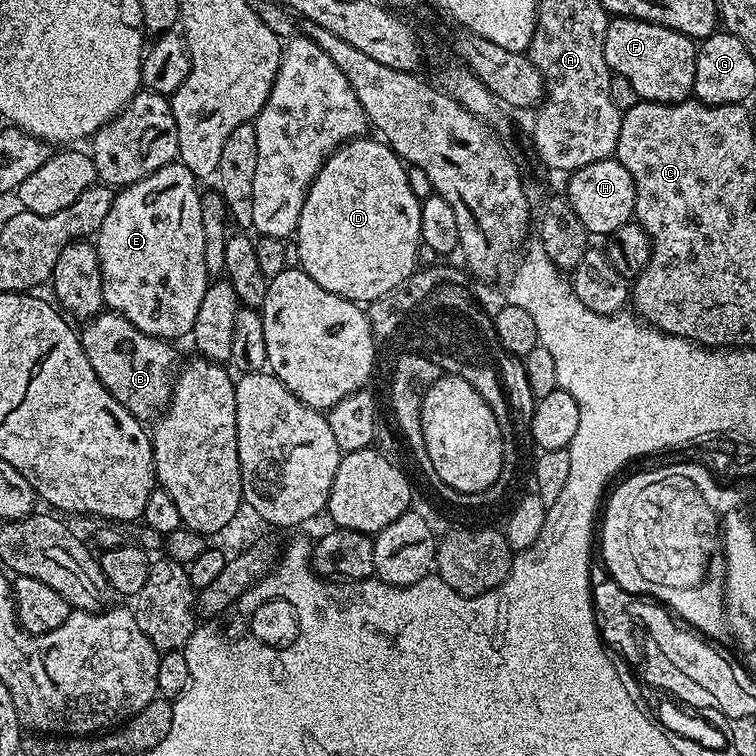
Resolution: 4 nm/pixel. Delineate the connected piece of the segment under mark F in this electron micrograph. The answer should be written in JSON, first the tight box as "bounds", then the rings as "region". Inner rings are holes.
{"bounds":[604,16,697,104],"region":[[[631,16],[609,19],[604,43],[606,62],[615,75],[629,80],[641,101],[676,104],[680,100],[689,99],[694,82],[696,50],[697,45],[692,37],[661,24],[633,20]]]}

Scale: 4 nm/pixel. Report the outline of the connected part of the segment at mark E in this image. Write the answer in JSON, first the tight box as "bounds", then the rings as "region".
{"bounds":[94,162,210,342],"region":[[[173,162],[138,182],[121,187],[116,192],[114,206],[110,206],[110,214],[106,214],[106,222],[102,222],[100,231],[94,237],[102,274],[104,308],[117,312],[122,318],[126,318],[126,322],[138,326],[138,330],[156,336],[159,340],[176,342],[179,336],[191,337],[194,318],[198,318],[198,306],[202,306],[202,298],[206,298],[206,290],[210,283],[210,277],[206,270],[206,234],[202,230],[202,206],[200,205],[202,192],[201,189],[196,189],[196,184],[198,184],[198,177],[195,174],[186,170],[184,164]]]}

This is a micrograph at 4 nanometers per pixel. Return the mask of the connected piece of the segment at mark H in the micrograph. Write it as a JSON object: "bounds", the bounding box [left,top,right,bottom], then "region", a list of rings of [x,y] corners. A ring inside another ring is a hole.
{"bounds":[566,158,636,237],"region":[[[614,158],[590,162],[590,166],[582,166],[567,177],[566,195],[570,206],[574,206],[574,214],[578,214],[582,226],[593,237],[611,237],[624,224],[633,219],[636,211],[636,191],[634,178],[630,178],[630,170],[622,166]]]}

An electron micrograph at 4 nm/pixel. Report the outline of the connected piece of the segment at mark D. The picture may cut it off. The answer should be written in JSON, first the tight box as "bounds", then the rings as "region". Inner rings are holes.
{"bounds":[294,138,422,302],"region":[[[357,138],[348,141],[347,144],[341,144],[331,156],[318,170],[318,174],[312,179],[312,184],[308,188],[308,193],[304,199],[302,206],[302,214],[298,218],[298,226],[294,233],[294,241],[296,240],[296,248],[294,244],[294,252],[300,255],[298,260],[299,267],[304,269],[304,273],[310,278],[314,278],[314,282],[318,282],[318,286],[322,286],[326,290],[330,290],[334,294],[344,296],[347,300],[357,302],[369,302],[378,299],[380,295],[386,294],[388,290],[394,289],[407,276],[411,275],[418,268],[416,255],[418,254],[418,246],[420,242],[420,205],[422,201],[414,194],[414,190],[410,190],[410,178],[408,177],[408,168],[400,156],[380,138],[368,140],[369,138]]]}

